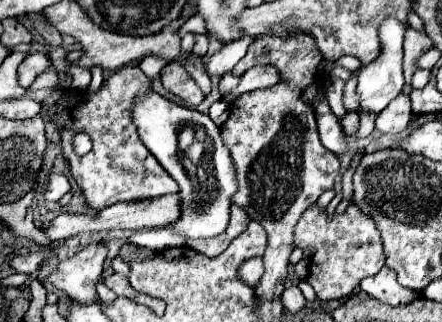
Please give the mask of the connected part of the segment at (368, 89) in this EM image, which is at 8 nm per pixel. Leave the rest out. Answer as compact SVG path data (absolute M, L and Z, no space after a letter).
M385 17L379 25L379 39L381 39L381 53L377 59L373 59L369 65L365 65L359 71L359 85L357 85L357 93L359 93L359 107L361 109L369 109L375 113L381 113L399 93L403 87L403 69L401 69L401 61L403 61L403 35L405 35L405 25L395 19L395 17Z

